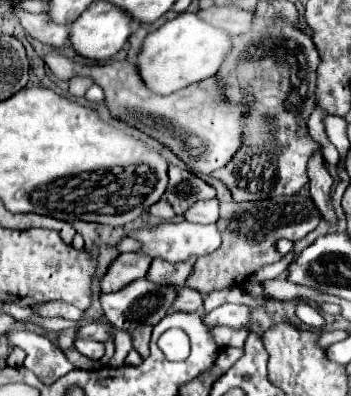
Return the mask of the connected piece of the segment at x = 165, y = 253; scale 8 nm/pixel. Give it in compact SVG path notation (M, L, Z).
M186 220L140 228L140 230L132 232L130 236L134 236L136 240L142 242L142 250L140 250L142 254L148 254L152 258L164 258L168 262L184 262L184 260L190 260L190 258L204 256L204 254L218 250L220 244L222 244L222 234L218 232L216 224L202 226L202 224L190 224Z

